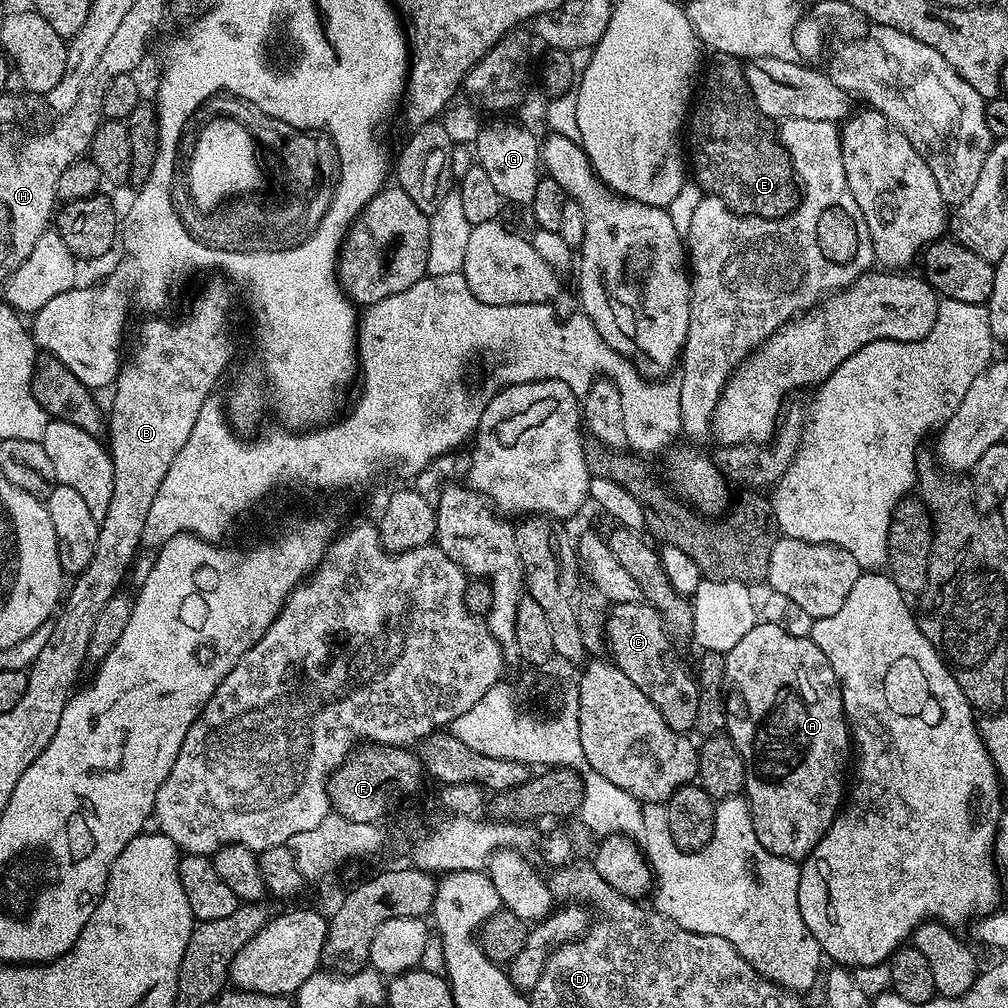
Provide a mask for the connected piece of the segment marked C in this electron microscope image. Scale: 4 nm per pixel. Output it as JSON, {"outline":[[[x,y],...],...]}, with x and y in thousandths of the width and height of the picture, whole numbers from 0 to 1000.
{"outline":[[[630,595],[607,599],[603,605],[603,642],[606,654],[653,700],[657,712],[671,726],[686,727],[690,722],[692,712],[692,688],[694,681],[691,672],[679,660],[677,652],[671,648],[668,632],[659,614],[651,603],[642,597]]]}

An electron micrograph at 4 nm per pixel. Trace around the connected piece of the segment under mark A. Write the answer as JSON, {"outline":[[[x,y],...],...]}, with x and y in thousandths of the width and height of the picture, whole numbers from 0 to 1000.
{"outline":[[[751,617],[742,629],[737,630],[736,635],[732,637],[727,644],[722,646],[718,652],[718,673],[730,688],[724,690],[724,705],[720,710],[721,729],[730,732],[738,722],[738,710],[746,710],[750,717],[750,739],[746,742],[746,751],[743,749],[738,763],[738,781],[737,789],[742,796],[742,802],[746,805],[746,814],[748,815],[748,827],[752,827],[752,835],[760,839],[773,849],[779,849],[782,853],[791,855],[797,854],[799,849],[803,849],[808,843],[808,839],[817,830],[819,823],[824,819],[825,813],[835,801],[835,795],[839,790],[839,778],[837,782],[837,761],[843,758],[843,723],[841,721],[841,712],[837,708],[837,697],[833,688],[833,678],[815,645],[801,630],[789,631],[786,627],[781,627],[778,623],[773,623],[770,619],[757,619]]]}

